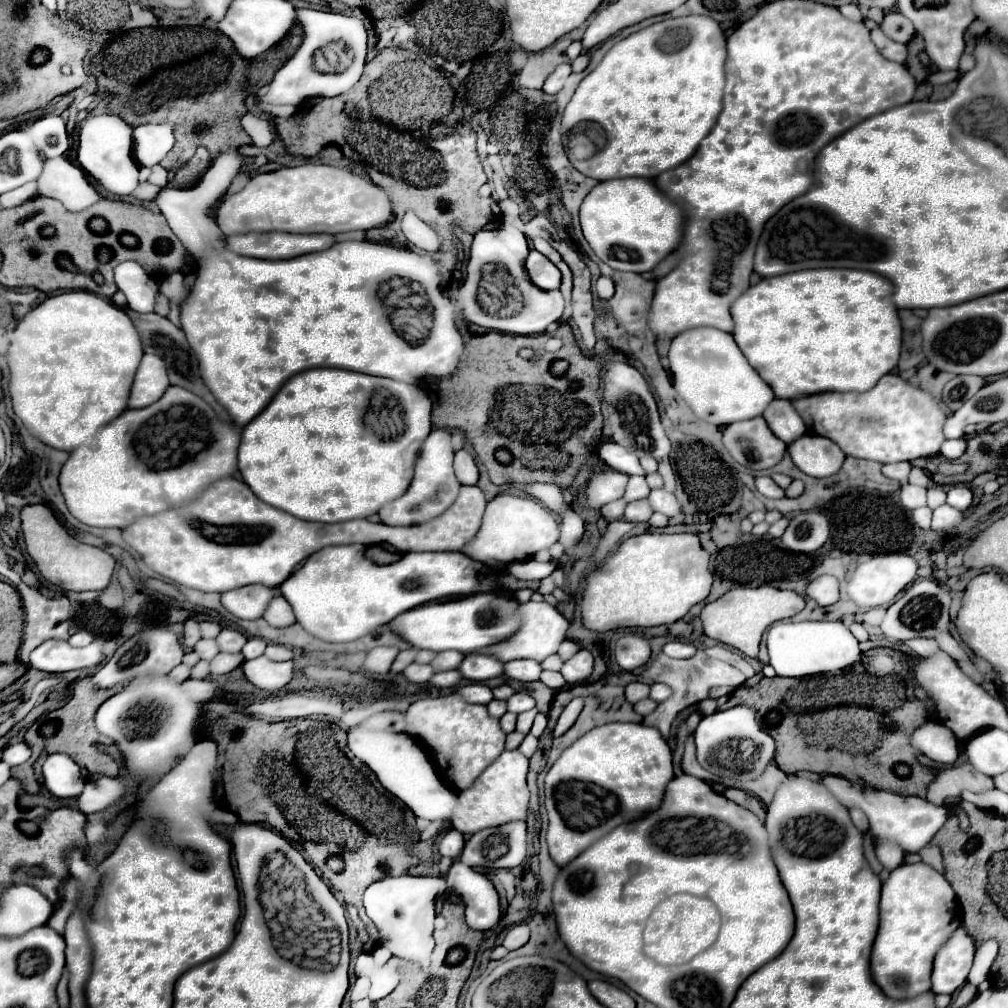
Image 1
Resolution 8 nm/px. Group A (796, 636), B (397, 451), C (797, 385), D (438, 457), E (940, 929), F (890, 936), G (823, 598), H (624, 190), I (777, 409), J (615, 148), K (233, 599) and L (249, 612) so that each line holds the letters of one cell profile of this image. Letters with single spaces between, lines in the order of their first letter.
A
B
C
D
E F
G
H
I
J
K L

